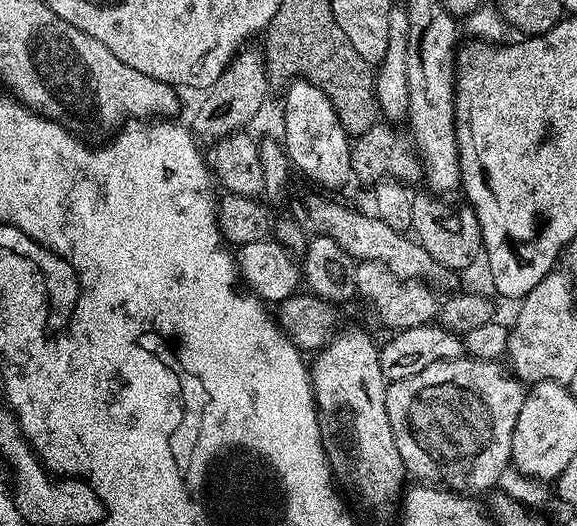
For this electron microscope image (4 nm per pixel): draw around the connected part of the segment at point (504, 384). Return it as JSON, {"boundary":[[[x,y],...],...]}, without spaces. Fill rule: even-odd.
{"boundary":[[[461,355],[449,361],[430,363],[430,367],[418,371],[418,375],[410,375],[410,379],[398,379],[391,382],[386,391],[386,415],[390,415],[390,427],[394,431],[394,443],[398,447],[398,455],[402,455],[405,470],[411,476],[413,473],[417,482],[443,487],[461,495],[481,495],[480,493],[485,492],[484,494],[487,494],[489,491],[495,490],[499,486],[500,477],[510,467],[514,427],[518,423],[518,415],[522,411],[525,392],[525,382],[517,379],[516,374],[505,368],[499,360],[483,361],[467,355]]]}

